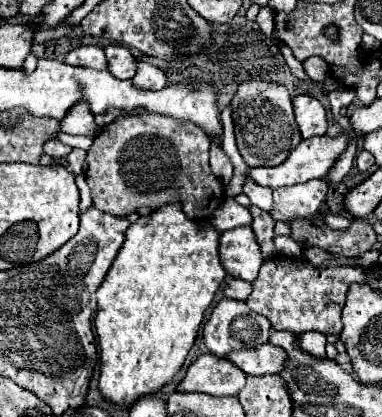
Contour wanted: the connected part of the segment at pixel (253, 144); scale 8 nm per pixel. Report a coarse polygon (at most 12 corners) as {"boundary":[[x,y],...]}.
{"boundary":[[242,82],[232,98],[250,168],[278,166],[302,142],[284,86]]}

